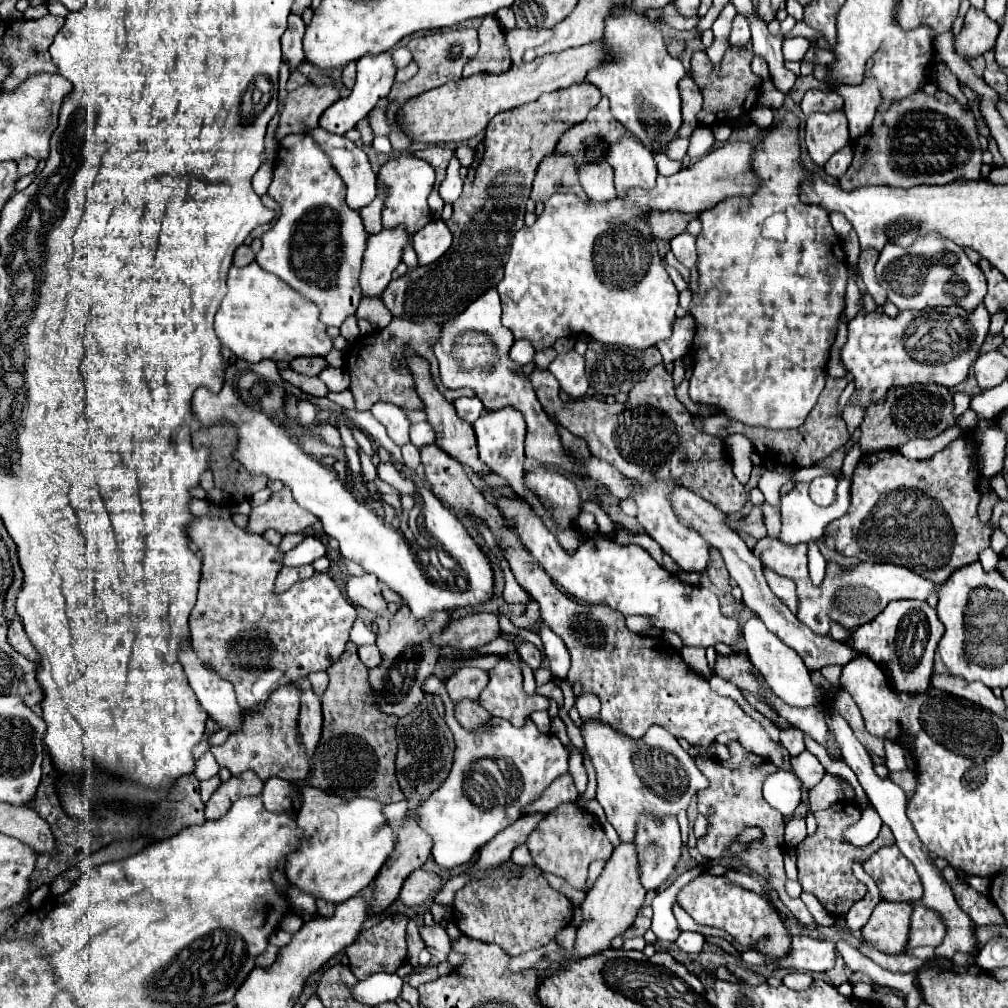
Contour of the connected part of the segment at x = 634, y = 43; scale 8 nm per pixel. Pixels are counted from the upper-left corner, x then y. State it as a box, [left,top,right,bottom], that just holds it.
[586,7,686,153]

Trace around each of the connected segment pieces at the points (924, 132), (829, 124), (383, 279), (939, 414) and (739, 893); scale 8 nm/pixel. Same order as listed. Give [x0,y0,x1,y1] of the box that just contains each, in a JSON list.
[[838,91,982,189],[806,109,850,165],[360,225,410,297],[858,383,956,453],[678,875,792,959]]

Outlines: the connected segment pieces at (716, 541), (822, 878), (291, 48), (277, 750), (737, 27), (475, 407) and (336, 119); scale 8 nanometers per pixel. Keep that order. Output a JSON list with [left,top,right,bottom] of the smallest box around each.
[[672,489,858,671],[798,801,868,917],[282,15,304,69],[212,683,310,781],[728,15,750,47],[454,399,484,423],[320,51,396,135]]

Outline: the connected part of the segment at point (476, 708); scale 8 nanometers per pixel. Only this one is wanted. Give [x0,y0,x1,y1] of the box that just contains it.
[454,699,490,729]

